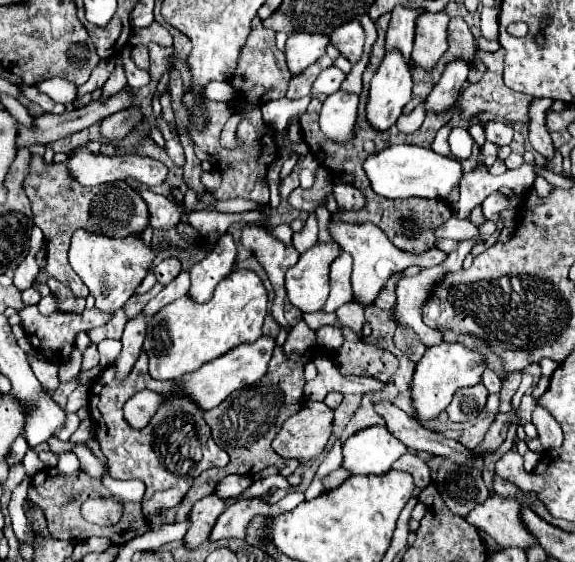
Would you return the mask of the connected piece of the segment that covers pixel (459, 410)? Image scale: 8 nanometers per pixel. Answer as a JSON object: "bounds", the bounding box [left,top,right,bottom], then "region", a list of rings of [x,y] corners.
{"bounds":[445,385,487,421],"region":[[[473,385],[473,387],[463,387],[455,391],[453,403],[445,409],[449,421],[467,421],[477,417],[487,401],[487,387],[485,385]]]}

